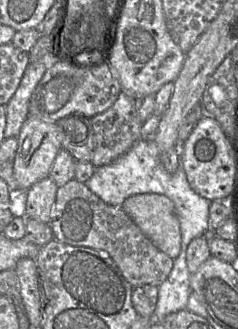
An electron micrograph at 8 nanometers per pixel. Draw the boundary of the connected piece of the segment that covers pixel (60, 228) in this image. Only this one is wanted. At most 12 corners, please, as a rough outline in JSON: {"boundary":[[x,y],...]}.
{"boundary":[[75,178],[49,224],[59,242],[106,251],[134,288],[173,259],[121,207]]}

